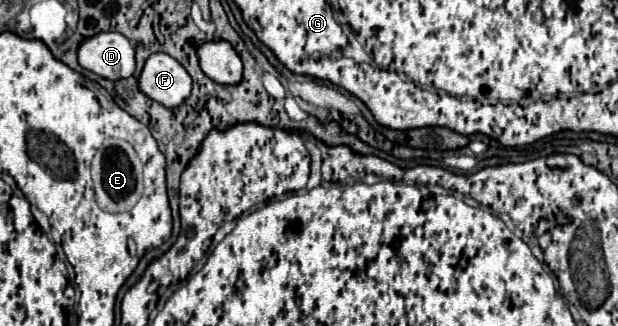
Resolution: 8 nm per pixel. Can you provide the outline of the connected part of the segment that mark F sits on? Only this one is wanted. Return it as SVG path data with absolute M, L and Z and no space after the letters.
M167 53L151 55L139 77L139 89L169 109L183 105L183 101L191 95L191 85L191 75Z

